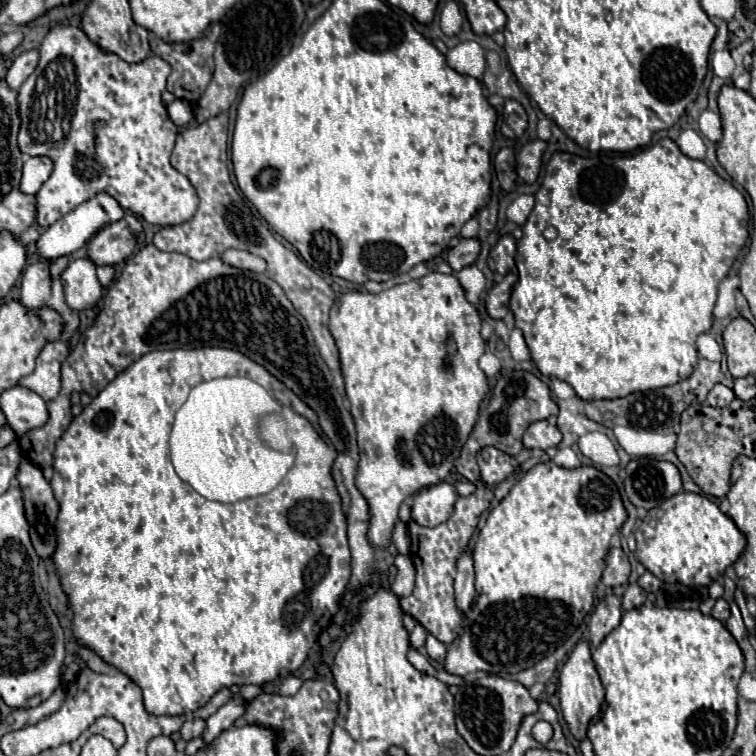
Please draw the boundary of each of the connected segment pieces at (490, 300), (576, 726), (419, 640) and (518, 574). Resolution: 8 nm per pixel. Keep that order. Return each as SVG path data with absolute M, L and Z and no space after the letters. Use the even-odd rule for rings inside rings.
M506 274L502 278L502 282L494 284L486 296L486 310L492 318L504 318L508 312L508 300L510 300L510 292L512 286L516 284L518 276L516 274Z
M584 640L578 642L576 648L570 652L566 664L560 670L558 694L560 694L560 706L562 706L564 720L568 722L572 736L576 740L582 740L586 736L588 722L600 712L600 706L604 702L604 688L602 688L602 682L598 678L596 666L594 666L594 662L590 658L590 644L588 642L584 642Z
M416 624L416 628L414 628L412 634L410 634L410 644L412 644L414 648L420 648L420 646L426 644L426 636L428 636L428 632L426 632L420 624Z
M554 462L536 464L514 484L508 496L488 514L474 546L476 598L464 614L464 632L448 646L446 672L466 676L476 670L488 674L516 674L532 668L562 646L594 606L594 590L604 570L610 538L626 520L626 510L614 482L594 466L566 470Z

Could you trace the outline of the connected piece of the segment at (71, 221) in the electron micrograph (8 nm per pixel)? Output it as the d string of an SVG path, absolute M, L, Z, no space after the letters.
M98 194L94 200L80 204L76 210L72 210L70 214L66 214L58 222L54 222L50 228L46 228L46 232L42 232L40 238L36 240L36 254L50 262L60 256L70 256L72 252L80 250L86 244L86 240L90 236L94 236L104 224L116 222L116 220L124 218L124 215L125 211L118 206L118 202L110 194Z

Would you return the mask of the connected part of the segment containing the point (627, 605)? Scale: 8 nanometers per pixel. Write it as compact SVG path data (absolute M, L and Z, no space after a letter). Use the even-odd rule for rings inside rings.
M630 584L622 596L622 608L624 610L632 610L632 608L638 608L642 606L646 600L646 592L638 586L638 584Z

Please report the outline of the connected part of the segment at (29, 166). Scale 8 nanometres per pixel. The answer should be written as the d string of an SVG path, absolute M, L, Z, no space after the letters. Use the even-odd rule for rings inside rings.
M46 156L40 158L26 158L22 168L22 180L20 180L20 192L22 194L36 194L40 186L48 180L52 172L52 160Z

